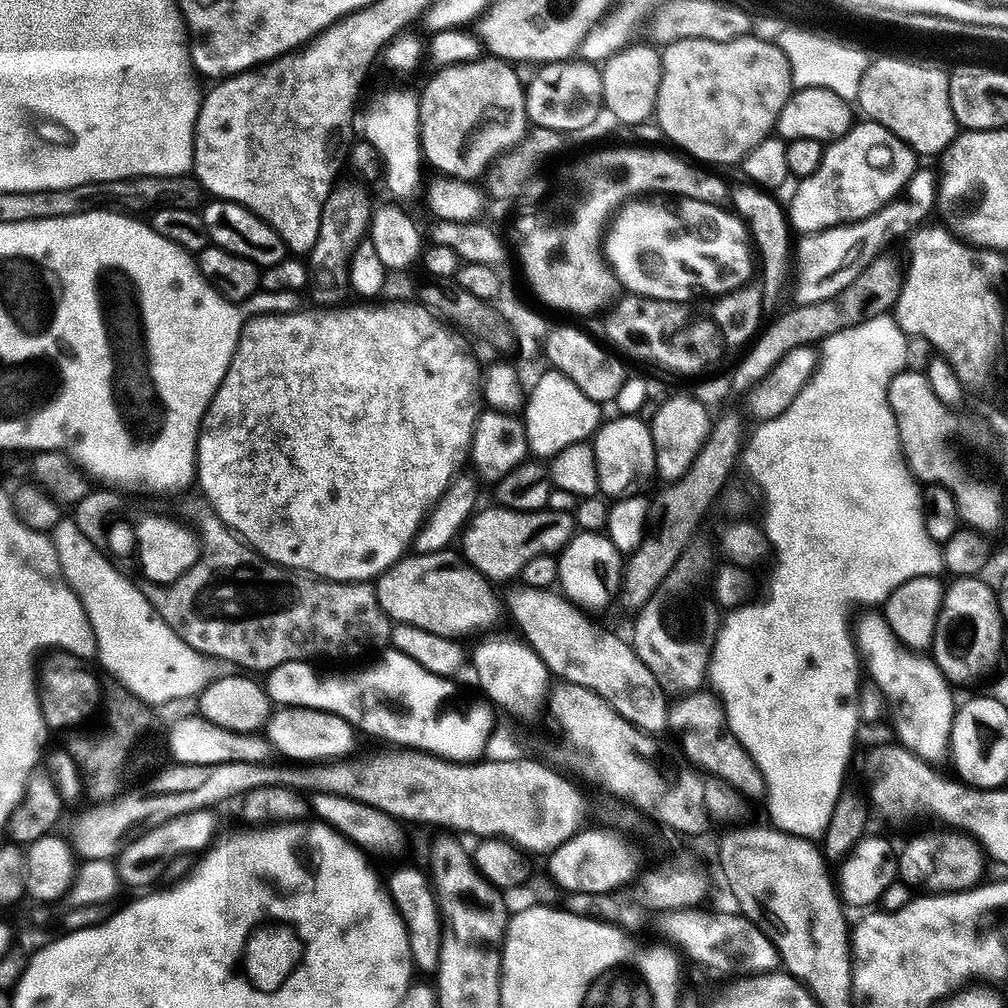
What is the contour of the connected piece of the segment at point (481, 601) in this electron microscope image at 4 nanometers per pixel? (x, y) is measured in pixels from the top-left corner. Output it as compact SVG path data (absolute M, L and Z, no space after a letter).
M452 550L408 554L375 577L376 597L388 619L398 624L422 626L422 630L430 630L430 634L453 638L464 638L467 632L472 632L475 628L490 627L499 618L500 610L502 612L501 601L496 601L496 596L492 593L493 585L481 572L475 572L467 563L462 562L457 553L456 556Z

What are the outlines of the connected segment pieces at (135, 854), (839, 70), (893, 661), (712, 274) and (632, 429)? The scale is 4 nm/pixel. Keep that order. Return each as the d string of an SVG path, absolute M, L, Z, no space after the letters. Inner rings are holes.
M210 808L190 810L190 814L182 814L170 822L162 822L158 826L133 835L114 860L121 885L128 887L129 884L132 888L140 888L136 890L147 889L152 886L147 884L154 883L160 875L164 876L169 871L175 859L180 856L191 857L194 852L203 853L217 839L216 814Z
M786 26L778 39L782 54L786 54L786 62L790 62L792 87L825 88L838 94L843 100L855 101L859 94L860 83L864 77L864 57L860 53L851 52L840 45L830 44L831 35L807 32L804 28Z
M883 615L868 616L858 624L858 650L862 655L866 672L872 675L871 683L880 688L884 695L890 712L896 715L896 736L903 747L910 749L915 756L923 760L937 762L949 755L950 734L952 733L952 720L956 716L957 705L952 704L953 685L940 672L935 659L917 654L900 644L897 637L890 630L890 626L884 621Z
M660 198L633 199L615 215L607 229L603 249L621 289L655 300L688 302L703 297L700 296L703 292L709 292L712 298L722 296L745 287L751 281L748 279L752 276L752 264L754 268L754 248L744 221L727 207L697 200L665 202Z
M616 414L613 420L605 419L591 437L594 450L594 462L598 462L598 486L600 492L608 498L630 496L641 491L648 479L656 476L656 459L654 458L654 438L647 419L640 420L639 415Z

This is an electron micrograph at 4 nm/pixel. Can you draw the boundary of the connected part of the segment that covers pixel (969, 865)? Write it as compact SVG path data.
M963 830L944 831L948 832L928 832L925 836L916 836L904 849L899 849L898 876L912 889L928 894L964 892L985 879L986 852L980 841Z

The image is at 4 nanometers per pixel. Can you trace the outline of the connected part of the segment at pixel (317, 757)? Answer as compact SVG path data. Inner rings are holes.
M280 706L272 713L266 725L266 738L272 743L277 753L289 756L292 762L332 762L337 758L348 758L356 748L357 729L338 714L330 714L313 708L298 708L295 706Z

